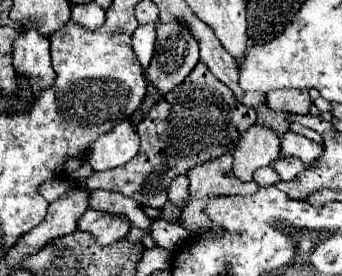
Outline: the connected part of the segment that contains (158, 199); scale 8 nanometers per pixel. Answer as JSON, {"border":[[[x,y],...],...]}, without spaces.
{"border":[[[198,61],[186,81],[166,93],[150,109],[146,119],[138,123],[140,151],[132,161],[76,181],[86,187],[88,193],[94,189],[116,191],[138,203],[158,203],[158,209],[162,209],[166,203],[166,189],[174,177],[190,171],[194,165],[224,155],[256,123],[256,117],[256,109],[244,107],[236,101],[232,89],[218,81],[204,61]]]}

